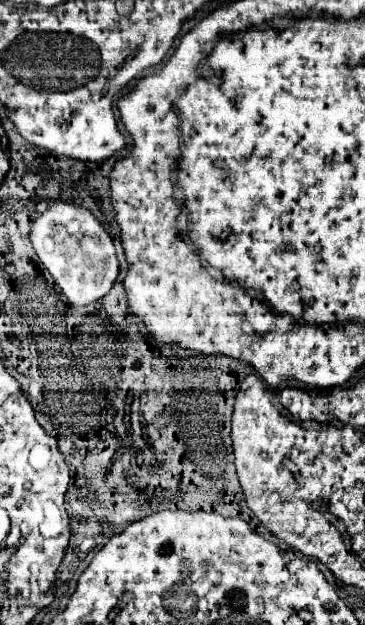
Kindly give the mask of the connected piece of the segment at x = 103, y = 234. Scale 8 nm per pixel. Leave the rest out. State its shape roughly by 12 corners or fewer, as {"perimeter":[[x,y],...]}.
{"perimeter":[[53,201],[31,227],[73,305],[109,293],[119,263],[95,215]]}

